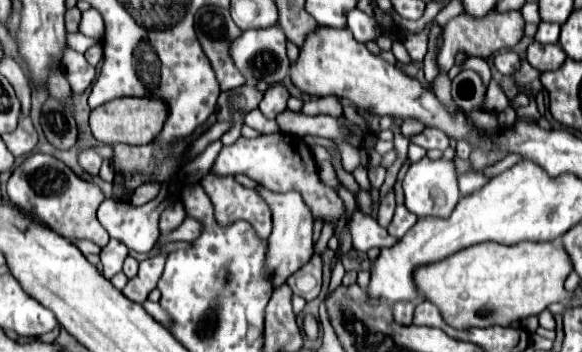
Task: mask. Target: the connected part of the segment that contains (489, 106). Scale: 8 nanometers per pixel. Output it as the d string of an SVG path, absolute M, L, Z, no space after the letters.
M493 80L487 87L483 110L486 112L500 112L509 106L509 101L502 88Z

